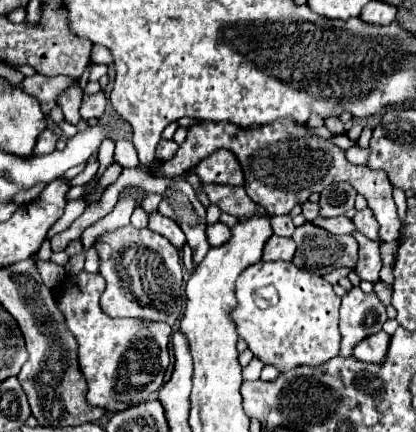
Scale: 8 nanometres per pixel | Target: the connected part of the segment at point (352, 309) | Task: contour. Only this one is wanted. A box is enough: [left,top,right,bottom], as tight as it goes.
[340,286,388,356]

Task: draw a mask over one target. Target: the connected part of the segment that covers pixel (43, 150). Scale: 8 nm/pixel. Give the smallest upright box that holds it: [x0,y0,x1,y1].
[34,130,56,156]

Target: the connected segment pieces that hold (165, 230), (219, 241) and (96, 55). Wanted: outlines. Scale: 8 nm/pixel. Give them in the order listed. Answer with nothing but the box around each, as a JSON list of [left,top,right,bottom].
[[148,212,186,250],[206,222,232,246],[92,44,112,64]]

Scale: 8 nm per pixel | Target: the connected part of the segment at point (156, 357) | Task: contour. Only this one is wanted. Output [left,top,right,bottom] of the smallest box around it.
[56,274,172,412]

